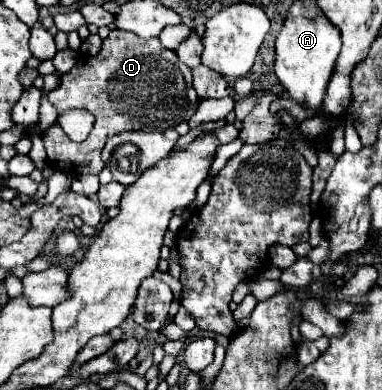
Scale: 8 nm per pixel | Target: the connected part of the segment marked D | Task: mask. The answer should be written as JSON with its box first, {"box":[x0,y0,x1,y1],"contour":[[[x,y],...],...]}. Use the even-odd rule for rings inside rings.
{"box":[43,29,199,177],"contour":[[[115,29],[109,39],[103,41],[103,47],[97,55],[81,53],[77,57],[77,63],[73,65],[73,69],[61,75],[59,87],[49,93],[49,101],[53,103],[53,107],[59,113],[69,111],[69,109],[85,109],[85,111],[97,115],[95,127],[93,127],[91,135],[87,137],[87,141],[83,141],[83,143],[71,141],[67,137],[67,133],[63,133],[63,129],[59,129],[57,125],[53,125],[47,131],[47,135],[43,137],[49,163],[57,171],[65,171],[75,177],[79,177],[83,173],[99,175],[103,171],[105,165],[101,161],[101,149],[103,149],[109,135],[115,135],[121,131],[141,131],[141,129],[143,131],[163,131],[163,129],[169,129],[181,121],[189,121],[199,105],[199,97],[191,85],[191,69],[179,61],[175,51],[163,47],[159,43],[159,39],[139,39],[137,35],[127,33],[127,31],[119,31],[119,29]]]}

